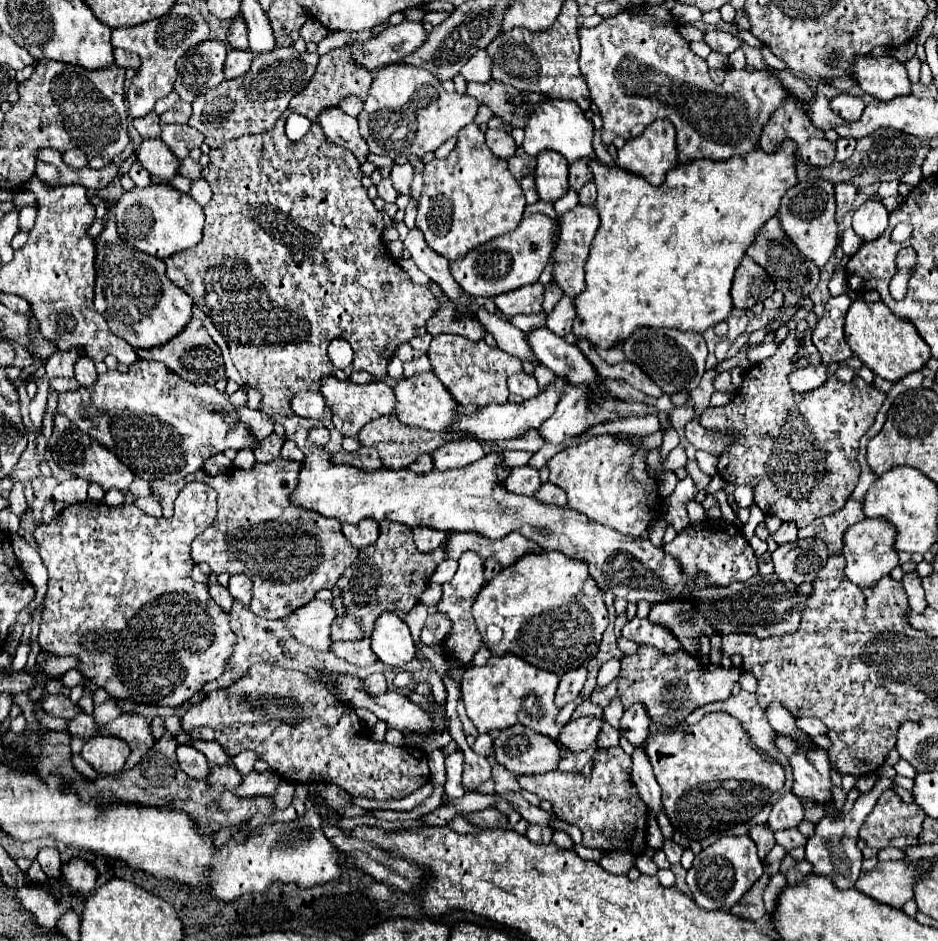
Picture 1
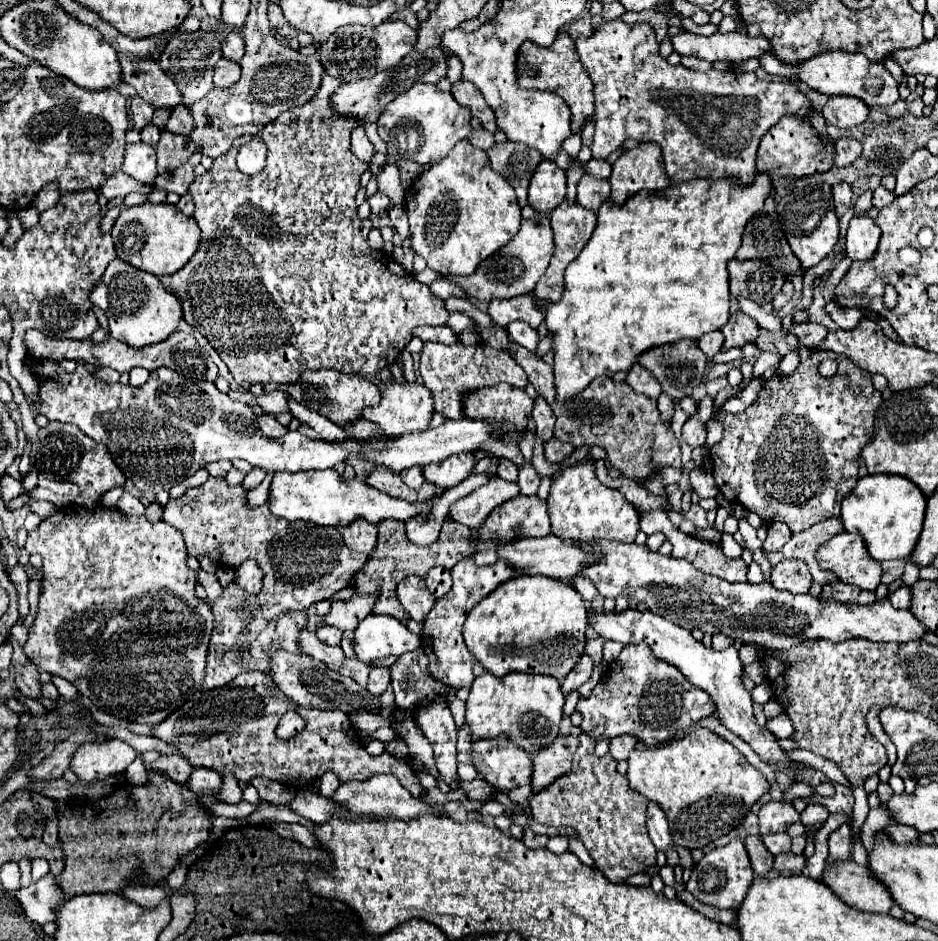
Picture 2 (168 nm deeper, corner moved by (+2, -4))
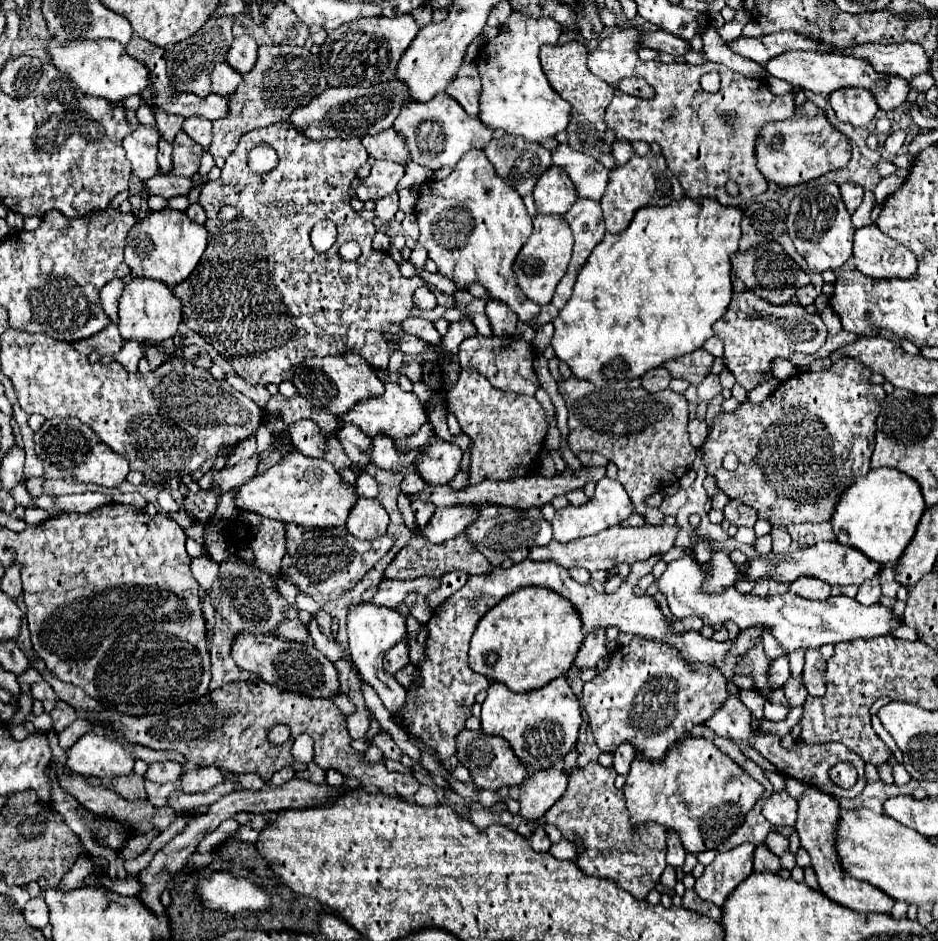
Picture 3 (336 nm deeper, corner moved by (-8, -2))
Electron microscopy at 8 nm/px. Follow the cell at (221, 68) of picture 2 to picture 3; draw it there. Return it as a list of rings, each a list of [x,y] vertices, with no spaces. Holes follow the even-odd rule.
[[[226,61],[218,63],[212,71],[212,93],[230,95],[234,93],[240,81],[242,81],[242,75],[236,69],[232,69]]]

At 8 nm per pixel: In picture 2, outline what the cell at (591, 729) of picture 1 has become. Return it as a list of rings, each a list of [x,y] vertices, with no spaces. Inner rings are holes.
[[[556,737],[556,743],[552,747],[546,747],[544,751],[538,751],[532,755],[532,795],[546,789],[550,783],[554,783],[558,777],[566,775],[572,767],[572,755],[578,749],[578,737]]]

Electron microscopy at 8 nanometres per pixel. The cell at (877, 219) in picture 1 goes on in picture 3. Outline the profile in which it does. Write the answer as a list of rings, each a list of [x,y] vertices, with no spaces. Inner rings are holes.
[[[874,223],[856,229],[854,263],[860,273],[874,279],[910,279],[918,269],[914,253],[886,237]]]

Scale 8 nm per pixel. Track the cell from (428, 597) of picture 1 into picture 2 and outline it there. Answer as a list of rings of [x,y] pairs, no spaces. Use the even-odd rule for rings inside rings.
[[[408,575],[396,585],[396,597],[402,605],[402,609],[410,615],[410,619],[422,623],[428,615],[428,611],[434,607],[436,599],[430,595],[426,585],[420,577]]]

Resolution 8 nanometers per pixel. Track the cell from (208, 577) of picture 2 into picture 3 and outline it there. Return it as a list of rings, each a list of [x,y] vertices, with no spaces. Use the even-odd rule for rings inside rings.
[[[196,557],[192,559],[192,575],[196,577],[196,581],[200,583],[200,587],[204,591],[210,589],[210,585],[214,585],[216,577],[218,577],[218,563],[214,563],[210,557]]]

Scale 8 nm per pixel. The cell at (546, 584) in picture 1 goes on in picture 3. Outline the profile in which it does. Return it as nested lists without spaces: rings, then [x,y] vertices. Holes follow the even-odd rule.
[[[532,585],[510,593],[482,617],[470,641],[470,667],[492,681],[502,681],[510,691],[532,691],[572,667],[584,637],[574,605],[552,589]]]

